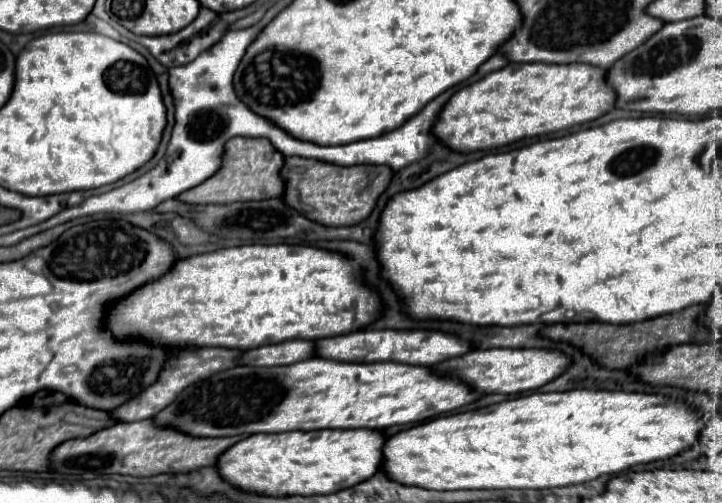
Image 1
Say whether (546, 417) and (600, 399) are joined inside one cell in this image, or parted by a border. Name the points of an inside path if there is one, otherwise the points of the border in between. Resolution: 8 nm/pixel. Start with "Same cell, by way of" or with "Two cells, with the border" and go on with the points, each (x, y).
Same cell, by way of (569, 405)

